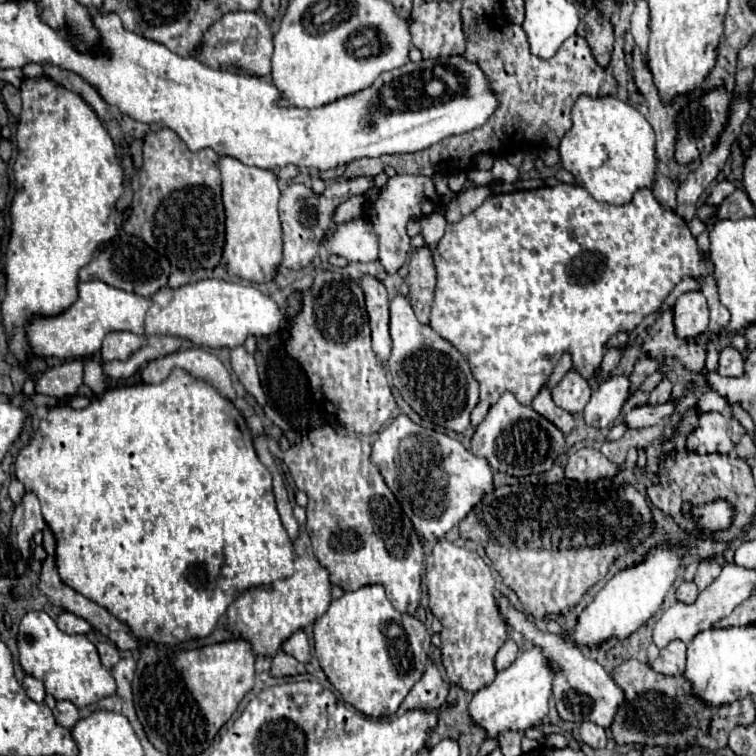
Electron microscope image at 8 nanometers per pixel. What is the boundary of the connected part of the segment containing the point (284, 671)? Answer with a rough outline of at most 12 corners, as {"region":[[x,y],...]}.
{"region":[[284,651],[272,659],[272,677],[298,675],[300,663]]}

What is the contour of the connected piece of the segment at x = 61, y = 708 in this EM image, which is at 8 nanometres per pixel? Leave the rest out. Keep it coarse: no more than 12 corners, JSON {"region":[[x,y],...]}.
{"region":[[58,701],[54,717],[58,725],[72,729],[78,723],[78,707]]}

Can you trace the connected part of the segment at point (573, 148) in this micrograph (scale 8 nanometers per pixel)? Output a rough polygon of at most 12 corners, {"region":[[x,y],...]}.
{"region":[[584,95],[558,149],[596,201],[652,189],[654,131],[616,97]]}

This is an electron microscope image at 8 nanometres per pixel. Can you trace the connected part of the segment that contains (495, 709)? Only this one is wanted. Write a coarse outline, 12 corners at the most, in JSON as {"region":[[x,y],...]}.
{"region":[[524,651],[474,693],[468,715],[498,737],[548,713],[552,673]]}

